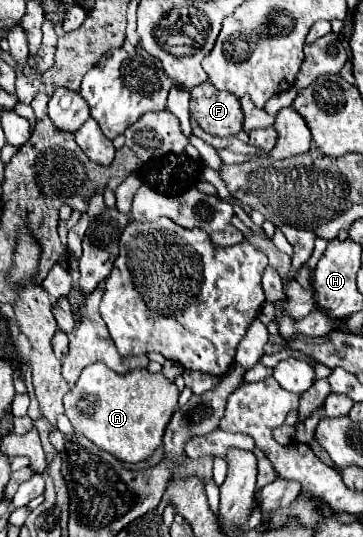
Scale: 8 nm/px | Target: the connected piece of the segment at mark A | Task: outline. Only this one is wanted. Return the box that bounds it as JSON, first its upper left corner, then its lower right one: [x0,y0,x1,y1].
[64,363,178,463]

